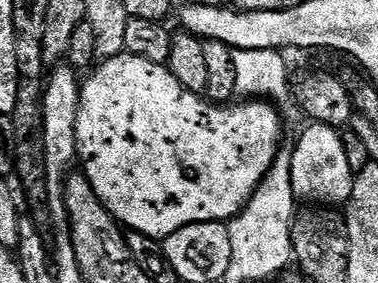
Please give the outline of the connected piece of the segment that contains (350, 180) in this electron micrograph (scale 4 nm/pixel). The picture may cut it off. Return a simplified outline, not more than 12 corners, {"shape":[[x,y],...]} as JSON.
{"shape":[[312,123],[291,146],[297,202],[347,206],[343,136]]}

